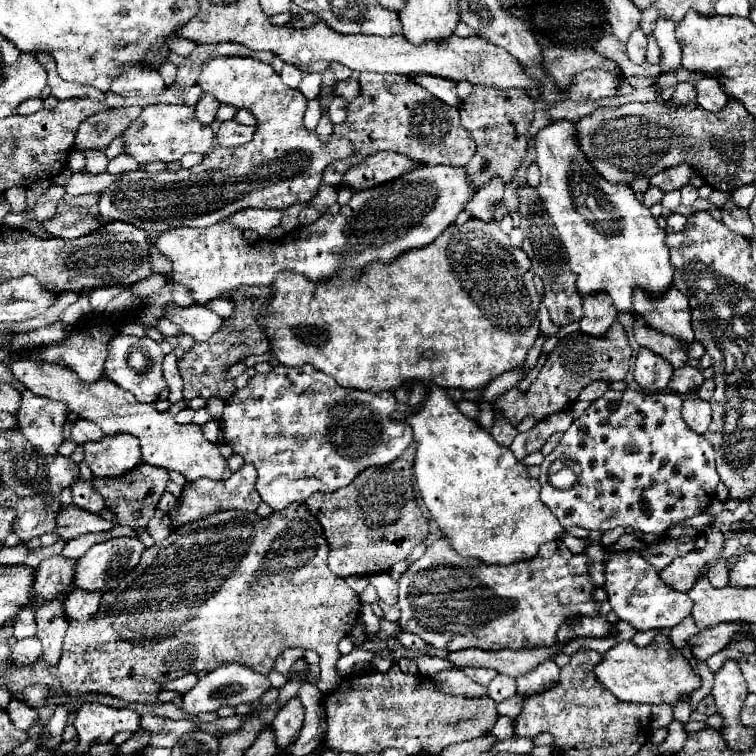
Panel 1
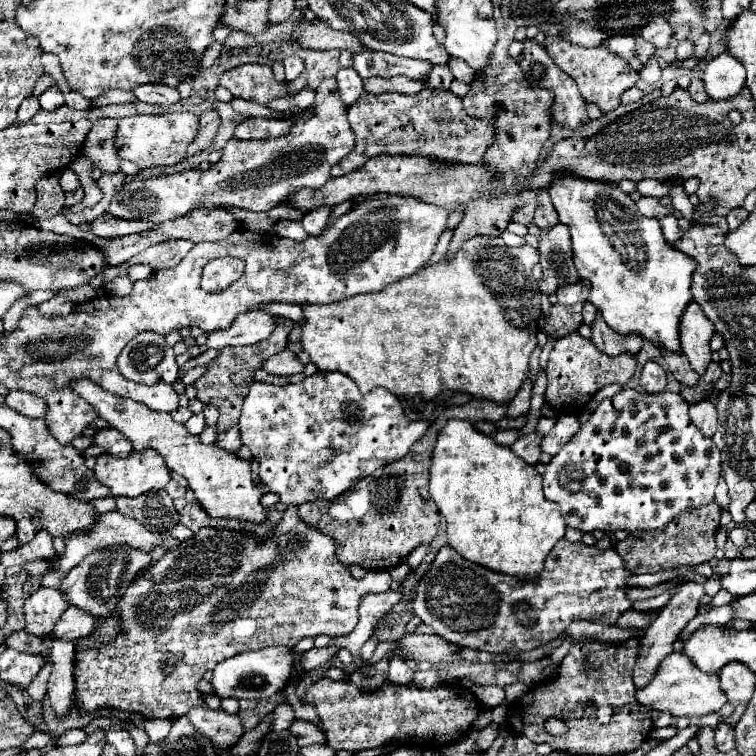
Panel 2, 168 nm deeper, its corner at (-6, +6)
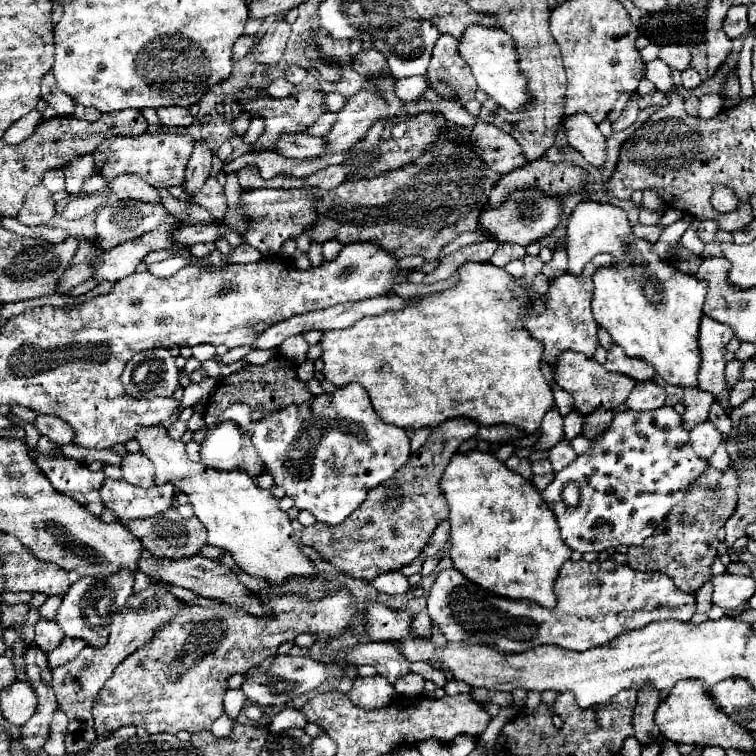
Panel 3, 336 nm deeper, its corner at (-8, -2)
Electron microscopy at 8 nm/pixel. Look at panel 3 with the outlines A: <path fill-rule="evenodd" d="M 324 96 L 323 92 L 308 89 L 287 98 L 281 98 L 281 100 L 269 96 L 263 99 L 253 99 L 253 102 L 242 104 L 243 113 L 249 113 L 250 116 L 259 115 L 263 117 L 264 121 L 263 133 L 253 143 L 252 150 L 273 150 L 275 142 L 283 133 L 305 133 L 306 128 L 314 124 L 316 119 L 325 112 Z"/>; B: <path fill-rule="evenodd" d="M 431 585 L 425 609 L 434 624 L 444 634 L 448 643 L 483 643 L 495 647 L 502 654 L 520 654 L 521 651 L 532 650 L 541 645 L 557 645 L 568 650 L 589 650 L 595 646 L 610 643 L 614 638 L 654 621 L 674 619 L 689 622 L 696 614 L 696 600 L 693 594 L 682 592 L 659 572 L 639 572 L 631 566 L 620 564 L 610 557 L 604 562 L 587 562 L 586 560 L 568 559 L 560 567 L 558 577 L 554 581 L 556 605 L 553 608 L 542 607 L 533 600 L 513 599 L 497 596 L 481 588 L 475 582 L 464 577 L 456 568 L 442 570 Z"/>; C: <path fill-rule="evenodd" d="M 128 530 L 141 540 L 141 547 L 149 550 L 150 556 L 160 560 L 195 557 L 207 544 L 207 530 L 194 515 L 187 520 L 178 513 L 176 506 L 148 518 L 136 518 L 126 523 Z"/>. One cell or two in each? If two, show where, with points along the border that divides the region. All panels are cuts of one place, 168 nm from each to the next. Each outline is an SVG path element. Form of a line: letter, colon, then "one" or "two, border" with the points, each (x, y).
A: one
B: one
C: one

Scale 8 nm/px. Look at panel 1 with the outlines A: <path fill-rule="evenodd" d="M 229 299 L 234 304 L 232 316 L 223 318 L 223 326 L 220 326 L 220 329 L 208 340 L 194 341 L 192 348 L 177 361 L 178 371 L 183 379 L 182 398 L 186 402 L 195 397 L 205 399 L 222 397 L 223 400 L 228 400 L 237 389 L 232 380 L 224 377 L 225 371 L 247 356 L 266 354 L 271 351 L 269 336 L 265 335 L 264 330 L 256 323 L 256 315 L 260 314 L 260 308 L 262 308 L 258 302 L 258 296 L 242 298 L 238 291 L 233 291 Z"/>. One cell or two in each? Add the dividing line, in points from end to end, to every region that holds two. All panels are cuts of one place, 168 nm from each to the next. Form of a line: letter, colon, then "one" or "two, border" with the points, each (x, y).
A: one

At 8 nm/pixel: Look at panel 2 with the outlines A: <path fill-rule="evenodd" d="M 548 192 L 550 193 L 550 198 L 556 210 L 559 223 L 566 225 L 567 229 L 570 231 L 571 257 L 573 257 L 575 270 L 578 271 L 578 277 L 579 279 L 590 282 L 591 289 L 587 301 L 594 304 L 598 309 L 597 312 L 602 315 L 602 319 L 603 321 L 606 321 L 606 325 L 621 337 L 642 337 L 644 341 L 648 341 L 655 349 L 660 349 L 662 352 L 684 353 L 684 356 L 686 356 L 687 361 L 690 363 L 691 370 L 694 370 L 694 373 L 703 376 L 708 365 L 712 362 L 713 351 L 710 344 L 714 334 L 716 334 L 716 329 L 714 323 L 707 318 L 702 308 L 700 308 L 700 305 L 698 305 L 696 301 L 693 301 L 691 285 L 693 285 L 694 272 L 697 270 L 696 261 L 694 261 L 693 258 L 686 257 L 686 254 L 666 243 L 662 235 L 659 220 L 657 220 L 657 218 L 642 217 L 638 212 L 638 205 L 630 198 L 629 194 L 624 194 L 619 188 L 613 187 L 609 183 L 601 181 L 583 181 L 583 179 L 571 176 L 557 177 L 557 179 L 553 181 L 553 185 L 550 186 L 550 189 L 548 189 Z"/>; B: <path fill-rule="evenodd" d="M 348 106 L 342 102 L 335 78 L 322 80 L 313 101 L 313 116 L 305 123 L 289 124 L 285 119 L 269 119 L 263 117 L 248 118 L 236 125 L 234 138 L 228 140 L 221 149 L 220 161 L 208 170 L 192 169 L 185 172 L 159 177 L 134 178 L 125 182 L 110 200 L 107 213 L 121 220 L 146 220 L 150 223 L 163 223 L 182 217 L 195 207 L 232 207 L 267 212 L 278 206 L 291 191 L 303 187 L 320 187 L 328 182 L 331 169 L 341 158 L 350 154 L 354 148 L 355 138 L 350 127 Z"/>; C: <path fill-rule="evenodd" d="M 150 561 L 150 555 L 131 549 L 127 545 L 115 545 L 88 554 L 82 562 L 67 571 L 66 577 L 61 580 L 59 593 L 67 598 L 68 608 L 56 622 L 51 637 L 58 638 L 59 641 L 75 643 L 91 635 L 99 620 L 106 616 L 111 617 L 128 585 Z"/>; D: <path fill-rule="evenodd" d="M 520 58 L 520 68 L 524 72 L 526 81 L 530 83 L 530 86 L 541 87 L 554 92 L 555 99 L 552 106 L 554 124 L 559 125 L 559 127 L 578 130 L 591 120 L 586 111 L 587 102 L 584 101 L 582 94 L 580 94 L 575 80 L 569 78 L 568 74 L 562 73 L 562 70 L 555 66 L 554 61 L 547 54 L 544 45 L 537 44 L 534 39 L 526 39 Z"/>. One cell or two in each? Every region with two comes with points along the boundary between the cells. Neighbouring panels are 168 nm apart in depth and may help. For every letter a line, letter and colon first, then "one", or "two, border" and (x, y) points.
A: two, border (692, 300), (681, 314), (678, 327), (682, 352)
B: two, border (293, 124), (284, 136), (267, 139), (234, 138)
C: two, border (68, 605), (85, 610), (97, 621)
D: one

